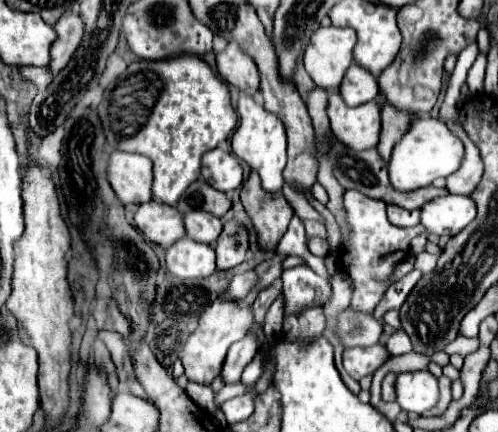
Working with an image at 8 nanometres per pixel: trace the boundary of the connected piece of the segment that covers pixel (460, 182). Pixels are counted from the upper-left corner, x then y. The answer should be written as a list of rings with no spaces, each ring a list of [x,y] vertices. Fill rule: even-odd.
[[[444,121],[450,131],[464,143],[464,159],[458,171],[454,171],[450,177],[446,177],[446,187],[450,193],[470,195],[482,177],[482,159],[478,155],[478,147],[470,141],[470,137],[462,131],[462,125],[456,121]]]

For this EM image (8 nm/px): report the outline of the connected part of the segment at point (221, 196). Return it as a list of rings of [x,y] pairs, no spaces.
[[[198,179],[184,191],[184,195],[180,197],[178,209],[182,213],[200,209],[200,211],[208,211],[216,217],[222,217],[230,209],[230,199],[226,193],[212,189],[204,179]]]

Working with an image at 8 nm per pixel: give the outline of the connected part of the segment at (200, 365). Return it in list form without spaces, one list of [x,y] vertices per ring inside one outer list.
[[[224,295],[216,297],[212,301],[212,305],[200,315],[198,329],[188,337],[188,341],[184,345],[182,365],[186,369],[186,377],[194,383],[210,385],[212,379],[216,375],[220,375],[220,371],[222,371],[222,363],[224,363],[224,355],[226,355],[228,347],[234,341],[240,341],[250,331],[252,325],[254,325],[254,319],[252,319],[252,307],[250,305],[242,307],[240,301],[224,299]]]

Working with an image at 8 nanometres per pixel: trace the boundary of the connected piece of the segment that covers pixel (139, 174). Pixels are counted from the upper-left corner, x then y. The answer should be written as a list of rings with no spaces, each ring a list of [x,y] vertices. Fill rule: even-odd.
[[[114,151],[108,161],[108,179],[124,205],[152,199],[152,161],[144,155]]]

